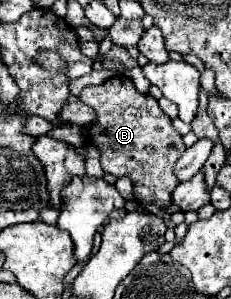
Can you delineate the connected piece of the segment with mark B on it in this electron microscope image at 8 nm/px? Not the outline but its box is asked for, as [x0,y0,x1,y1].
[80,76,186,208]

